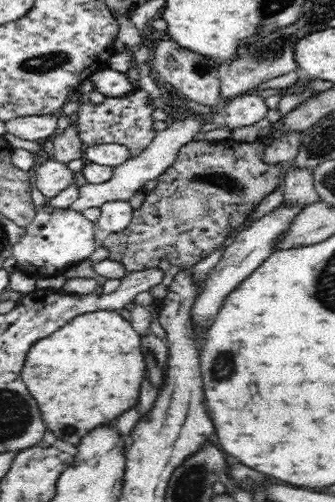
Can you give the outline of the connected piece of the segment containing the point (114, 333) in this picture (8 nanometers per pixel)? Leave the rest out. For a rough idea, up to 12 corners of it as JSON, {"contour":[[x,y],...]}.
{"contour":[[82,313],[32,345],[19,377],[78,446],[137,405],[139,333]]}

